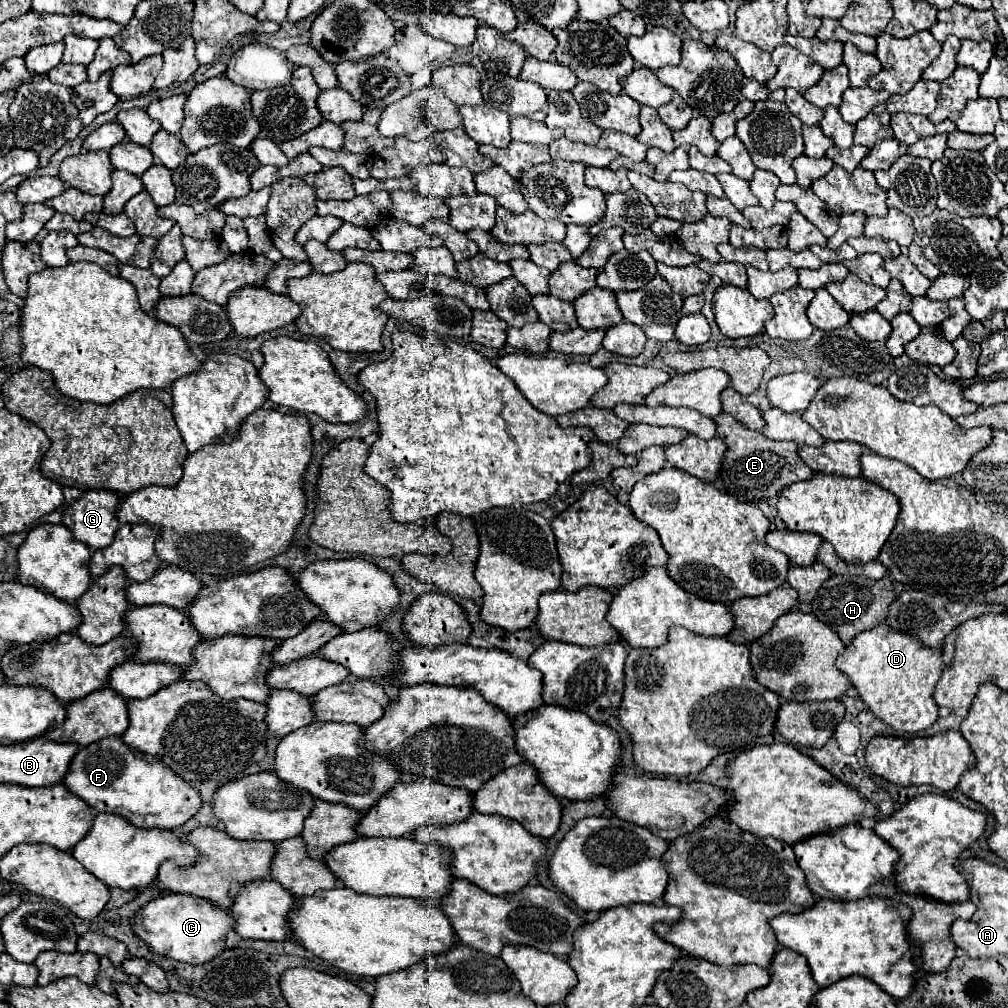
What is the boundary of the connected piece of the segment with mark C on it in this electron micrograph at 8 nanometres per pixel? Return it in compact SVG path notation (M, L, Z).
M166 894L146 904L130 920L136 936L140 936L156 954L170 956L178 962L206 964L224 952L228 932L236 928L236 920L230 912L218 908L206 898L190 894Z

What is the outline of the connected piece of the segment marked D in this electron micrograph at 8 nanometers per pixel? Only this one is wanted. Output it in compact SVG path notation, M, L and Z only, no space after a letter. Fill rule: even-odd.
M886 624L860 632L846 652L836 660L836 666L858 688L860 698L872 714L902 734L916 734L930 728L938 720L938 706L932 698L934 686L946 668L942 652L924 646L906 632L898 632Z

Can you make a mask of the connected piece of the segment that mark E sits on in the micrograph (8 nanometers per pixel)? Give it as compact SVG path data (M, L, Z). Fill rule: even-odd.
M722 412L714 418L718 424L718 436L728 444L726 460L722 466L720 482L724 484L724 490L732 496L738 496L740 500L758 504L760 500L772 500L780 494L780 490L792 482L808 480L814 476L812 468L804 464L804 460L798 456L798 444L792 440L776 442L766 438L762 432L752 430L738 422L734 416Z

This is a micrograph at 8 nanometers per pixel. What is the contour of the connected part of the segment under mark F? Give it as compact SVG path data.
M104 738L94 742L78 750L64 784L94 810L120 814L138 828L174 830L184 826L202 806L200 790L182 780L164 762L156 758L150 762L136 754L140 752L124 744L122 738Z

